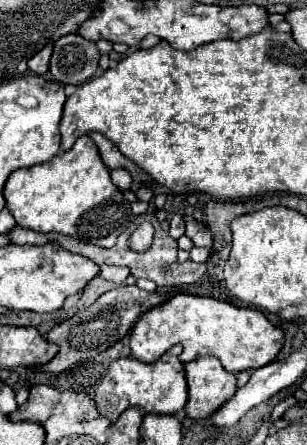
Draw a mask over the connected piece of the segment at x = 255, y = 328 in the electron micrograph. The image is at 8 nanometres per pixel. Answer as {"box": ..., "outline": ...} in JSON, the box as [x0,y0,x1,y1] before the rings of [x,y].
{"box":[130,294,284,374],"outline":[[[176,294],[168,302],[146,310],[130,330],[130,350],[140,362],[154,362],[174,344],[184,346],[182,362],[196,356],[214,356],[228,372],[236,374],[270,364],[284,344],[284,334],[260,310],[238,308],[216,298]]]}

